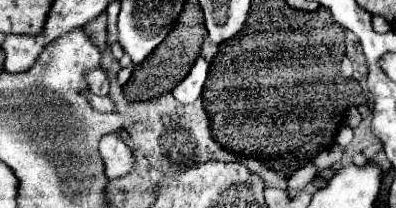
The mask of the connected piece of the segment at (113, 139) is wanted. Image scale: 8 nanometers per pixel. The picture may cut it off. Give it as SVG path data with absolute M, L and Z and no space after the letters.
M110 133L100 139L100 155L104 159L108 179L124 177L134 169L134 155L118 133Z

